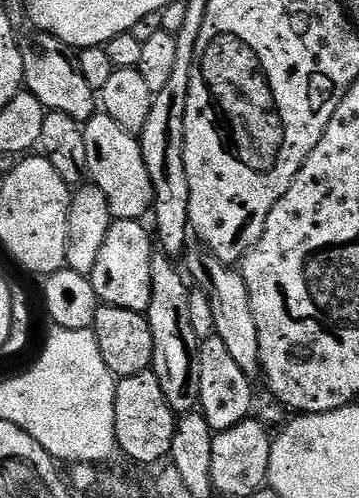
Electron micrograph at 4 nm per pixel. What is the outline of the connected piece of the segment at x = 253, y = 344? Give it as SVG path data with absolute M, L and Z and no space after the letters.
M202 245L188 246L186 259L185 271L190 282L198 290L204 291L209 297L209 305L213 305L214 338L220 339L229 348L233 362L241 365L241 373L245 373L252 381L258 380L261 375L261 341L257 341L257 321L253 321L249 289L242 274L234 266L217 261L209 248Z

